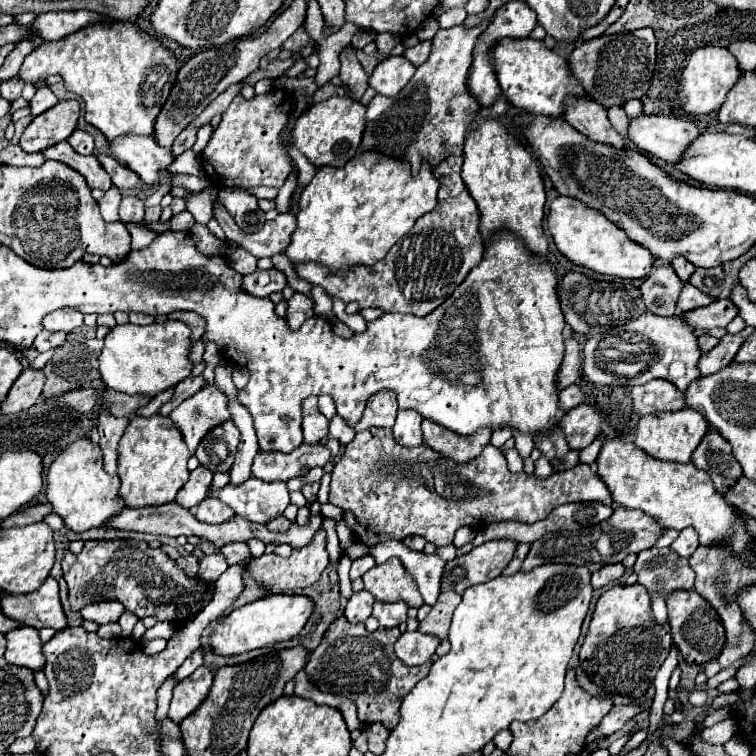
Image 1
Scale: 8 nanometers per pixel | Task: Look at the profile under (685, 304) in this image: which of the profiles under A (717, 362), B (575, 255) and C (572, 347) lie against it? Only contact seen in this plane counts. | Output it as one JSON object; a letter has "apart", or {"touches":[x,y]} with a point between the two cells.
{"A":"apart","B":"apart","C":"apart"}

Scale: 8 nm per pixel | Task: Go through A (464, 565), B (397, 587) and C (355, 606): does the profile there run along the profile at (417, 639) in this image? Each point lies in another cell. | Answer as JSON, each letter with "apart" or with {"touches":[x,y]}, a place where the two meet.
{"A":"apart","B":"apart","C":"apart"}

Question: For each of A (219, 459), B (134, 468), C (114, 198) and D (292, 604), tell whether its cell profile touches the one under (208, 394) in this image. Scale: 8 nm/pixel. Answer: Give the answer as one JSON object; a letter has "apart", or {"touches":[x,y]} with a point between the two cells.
{"A":{"touches":[209,433]},"B":{"touches":[180,433]},"C":"apart","D":"apart"}

